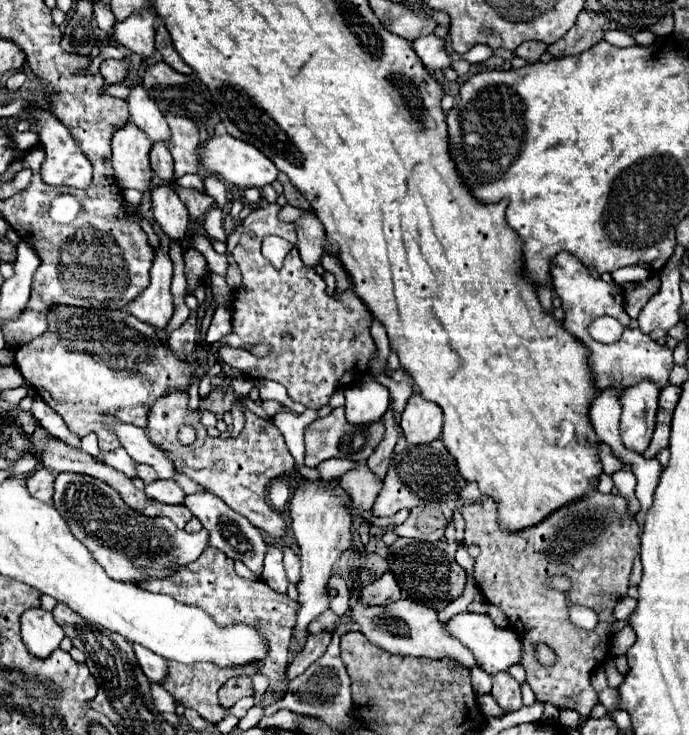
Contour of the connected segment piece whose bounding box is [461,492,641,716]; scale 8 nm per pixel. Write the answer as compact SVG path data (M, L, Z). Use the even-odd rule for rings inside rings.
M591 492L557 508L545 520L521 532L501 528L497 522L497 508L485 510L481 502L461 506L461 514L467 522L465 544L475 544L481 550L475 560L475 582L485 600L503 610L509 624L519 634L523 642L521 664L527 670L527 682L535 698L589 716L591 708L597 704L591 672L609 656L611 628L617 622L613 610L617 602L627 596L631 564L639 548L641 526L629 514L627 498L613 492ZM557 574L565 574L571 580L569 592L559 592L545 584L549 576ZM569 604L595 610L599 624L593 630L573 626L567 612ZM537 642L545 642L557 652L559 658L555 666L541 666L535 660L533 646Z

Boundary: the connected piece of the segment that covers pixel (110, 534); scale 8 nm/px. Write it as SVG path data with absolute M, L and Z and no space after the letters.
M57 474L53 504L71 532L91 550L93 558L113 580L137 582L147 576L167 576L175 566L197 560L209 544L205 528L189 534L175 528L169 518L149 518L133 512L113 488L85 474Z

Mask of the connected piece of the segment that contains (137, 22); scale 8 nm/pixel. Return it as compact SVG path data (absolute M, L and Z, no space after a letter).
M143 8L137 14L131 14L129 18L115 22L113 26L113 38L125 46L127 50L139 54L139 56L151 56L155 50L155 12L149 8Z

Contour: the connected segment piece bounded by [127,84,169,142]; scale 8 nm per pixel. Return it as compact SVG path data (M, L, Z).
M129 84L129 88L131 88L129 98L127 98L129 114L131 114L129 120L133 124L137 124L149 136L151 142L169 140L167 120L165 120L163 112L157 108L157 104L153 104L153 100L145 92L145 88L141 84Z

